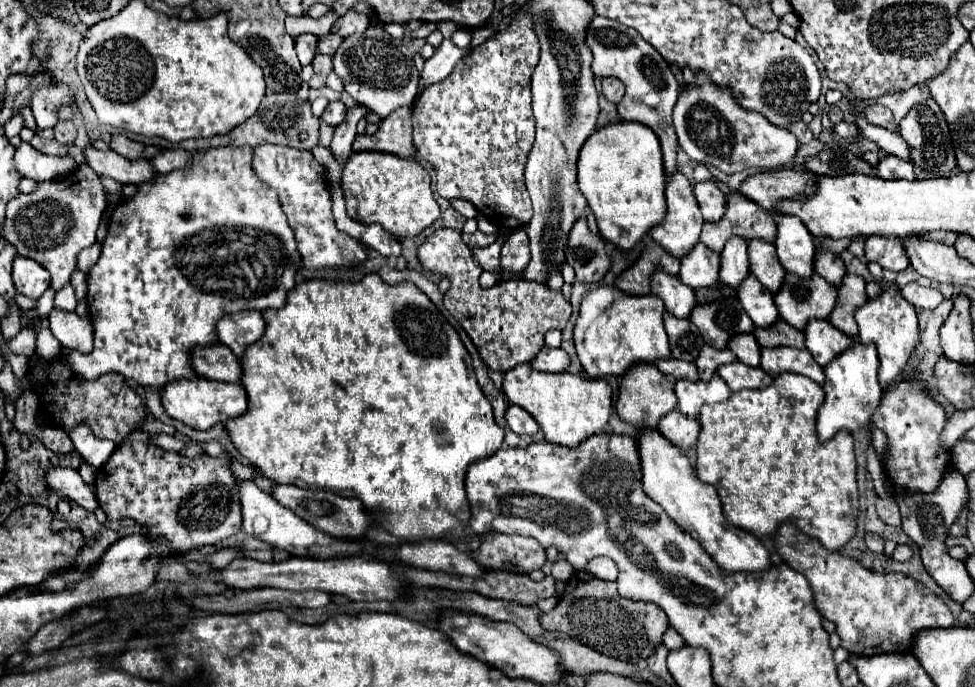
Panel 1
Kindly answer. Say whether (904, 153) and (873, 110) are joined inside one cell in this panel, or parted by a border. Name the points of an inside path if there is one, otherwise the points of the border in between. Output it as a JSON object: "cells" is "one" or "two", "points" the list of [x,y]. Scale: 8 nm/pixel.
{"cells":"two","points":[[865,117],[868,120],[868,123],[871,123],[872,125],[883,127],[884,129],[888,129],[888,131],[892,131],[892,133],[899,133]]}

